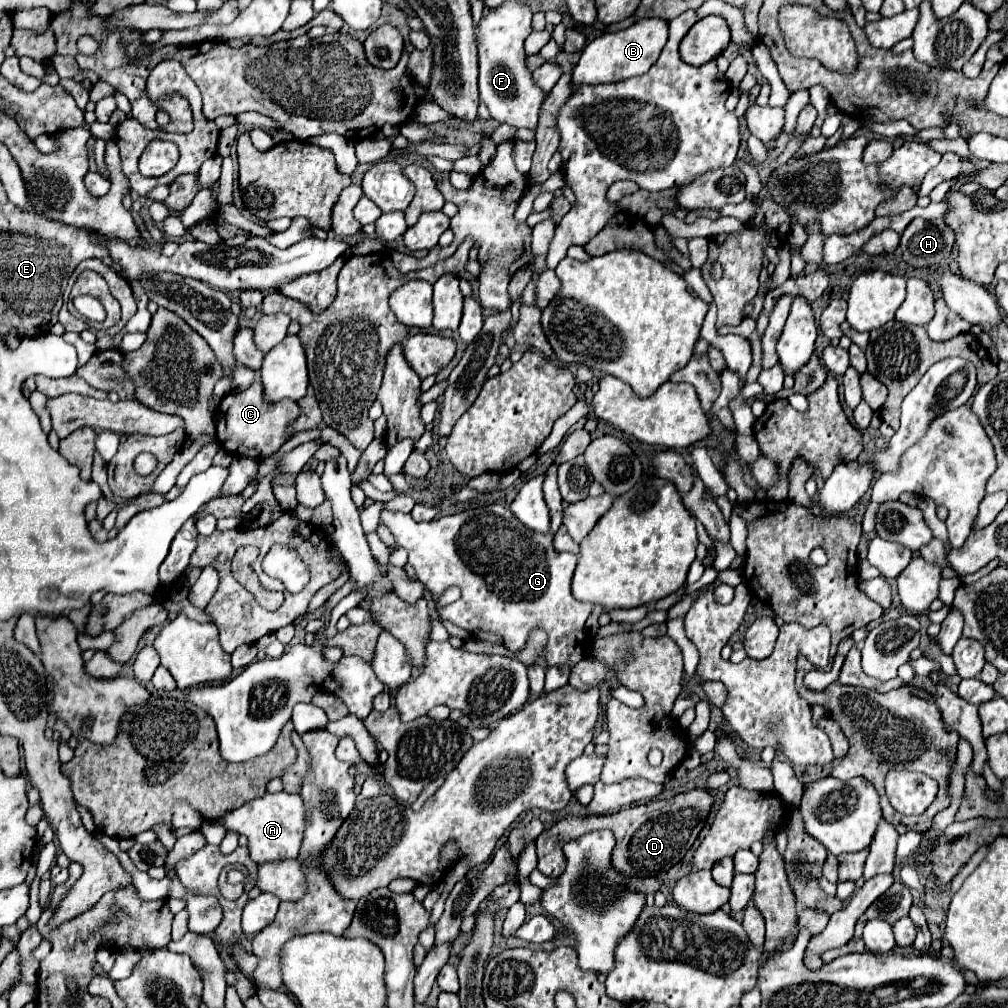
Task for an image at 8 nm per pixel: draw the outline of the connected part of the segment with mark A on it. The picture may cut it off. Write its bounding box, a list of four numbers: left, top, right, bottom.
[220,792,306,864]

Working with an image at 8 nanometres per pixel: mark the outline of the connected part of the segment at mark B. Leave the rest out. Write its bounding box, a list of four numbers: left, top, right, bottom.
[570,18,668,90]

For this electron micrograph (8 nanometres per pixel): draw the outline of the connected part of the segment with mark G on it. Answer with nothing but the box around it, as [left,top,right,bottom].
[380,504,592,666]

